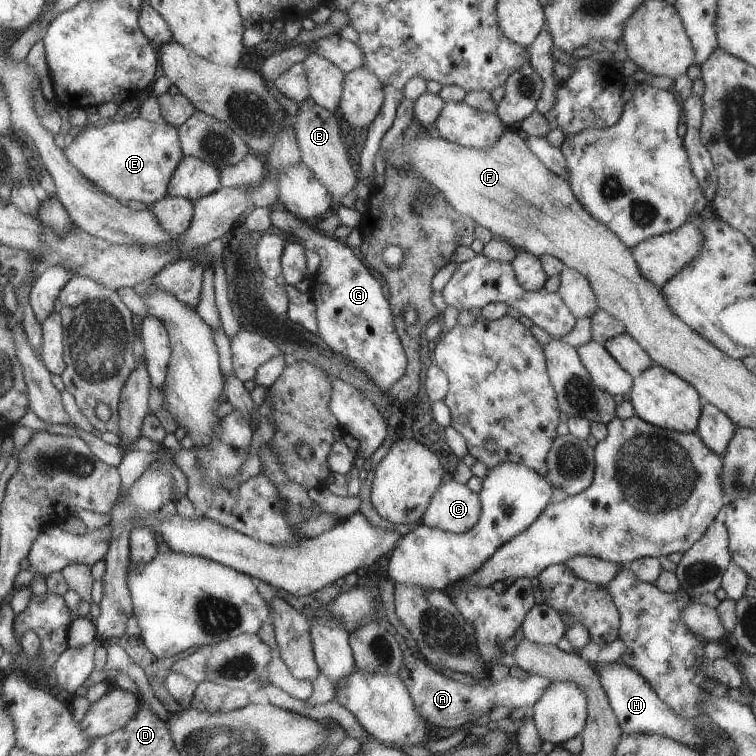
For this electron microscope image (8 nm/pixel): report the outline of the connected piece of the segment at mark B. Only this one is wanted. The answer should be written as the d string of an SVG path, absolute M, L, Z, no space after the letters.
M312 97L298 103L299 109L293 117L292 127L295 130L297 141L301 150L301 162L304 163L315 176L319 178L332 196L343 200L344 196L353 188L358 188L360 180L352 170L348 154L340 138L340 126L333 112L323 109L316 104Z

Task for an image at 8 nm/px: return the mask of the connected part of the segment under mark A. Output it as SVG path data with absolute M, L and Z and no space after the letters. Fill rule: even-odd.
M397 635L397 644L401 648L401 667L397 675L404 681L411 694L413 706L423 719L430 725L442 728L470 726L476 723L484 713L489 713L494 707L533 706L540 695L548 688L551 680L540 675L532 675L526 680L518 680L508 675L506 678L495 681L489 688L484 686L462 684L445 675L435 672L422 656L416 656L408 648L404 638Z

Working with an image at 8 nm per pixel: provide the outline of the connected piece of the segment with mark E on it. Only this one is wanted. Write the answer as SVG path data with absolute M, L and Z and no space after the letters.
M128 116L119 123L112 122L104 124L104 126L66 126L66 128L66 132L70 134L72 140L63 150L63 155L69 164L79 170L81 175L100 191L124 204L130 200L154 204L166 197L170 178L182 157L185 156L177 128L162 120L152 122L138 116Z

